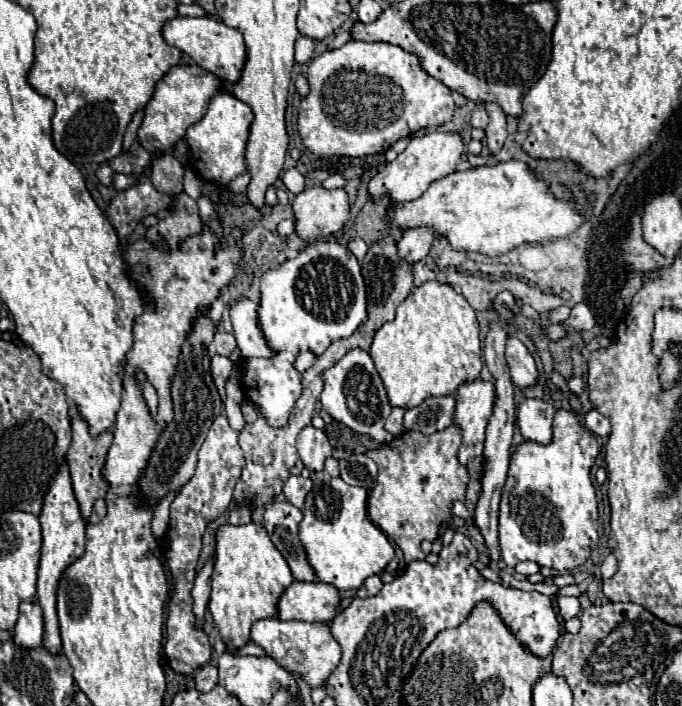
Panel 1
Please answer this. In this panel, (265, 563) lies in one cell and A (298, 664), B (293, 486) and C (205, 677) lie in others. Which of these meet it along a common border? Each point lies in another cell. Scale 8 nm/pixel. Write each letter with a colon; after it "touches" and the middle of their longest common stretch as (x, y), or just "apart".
A: touches (254, 622)
B: apart
C: apart

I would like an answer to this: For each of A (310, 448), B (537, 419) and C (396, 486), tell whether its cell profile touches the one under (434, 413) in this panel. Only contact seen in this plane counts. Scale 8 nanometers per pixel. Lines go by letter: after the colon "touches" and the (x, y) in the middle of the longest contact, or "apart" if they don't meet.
A: apart
B: apart
C: touches (428, 433)

